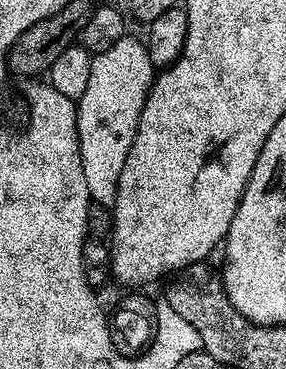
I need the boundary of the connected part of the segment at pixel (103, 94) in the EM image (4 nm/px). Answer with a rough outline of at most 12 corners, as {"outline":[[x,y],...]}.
{"outline":[[122,37],[91,58],[75,114],[94,204],[115,204],[156,76]]}

